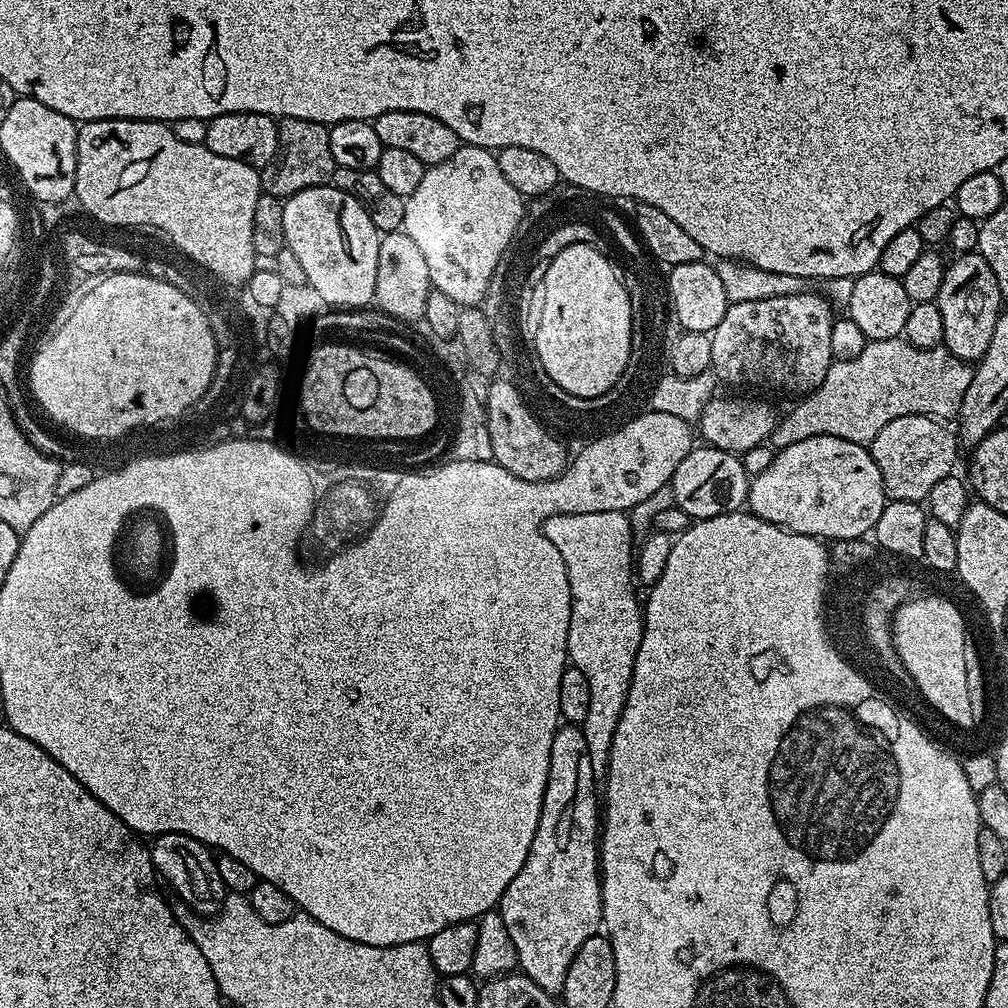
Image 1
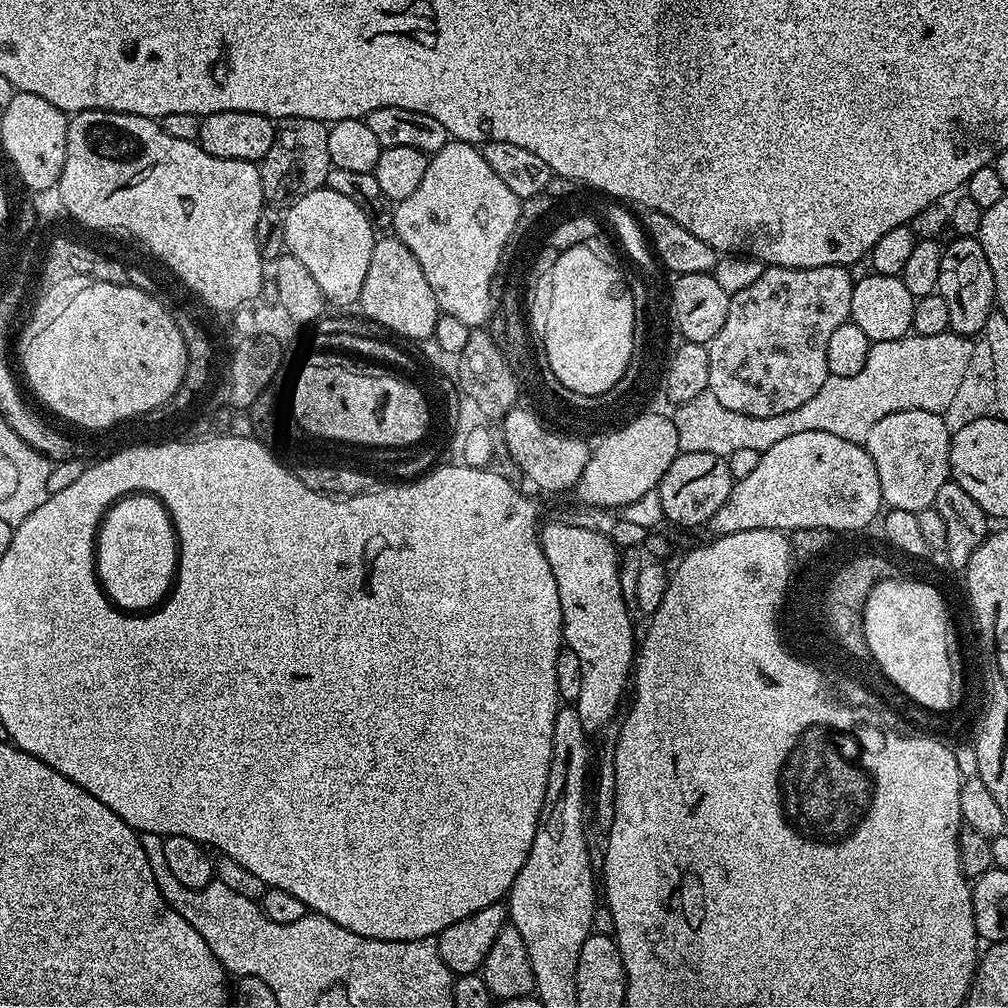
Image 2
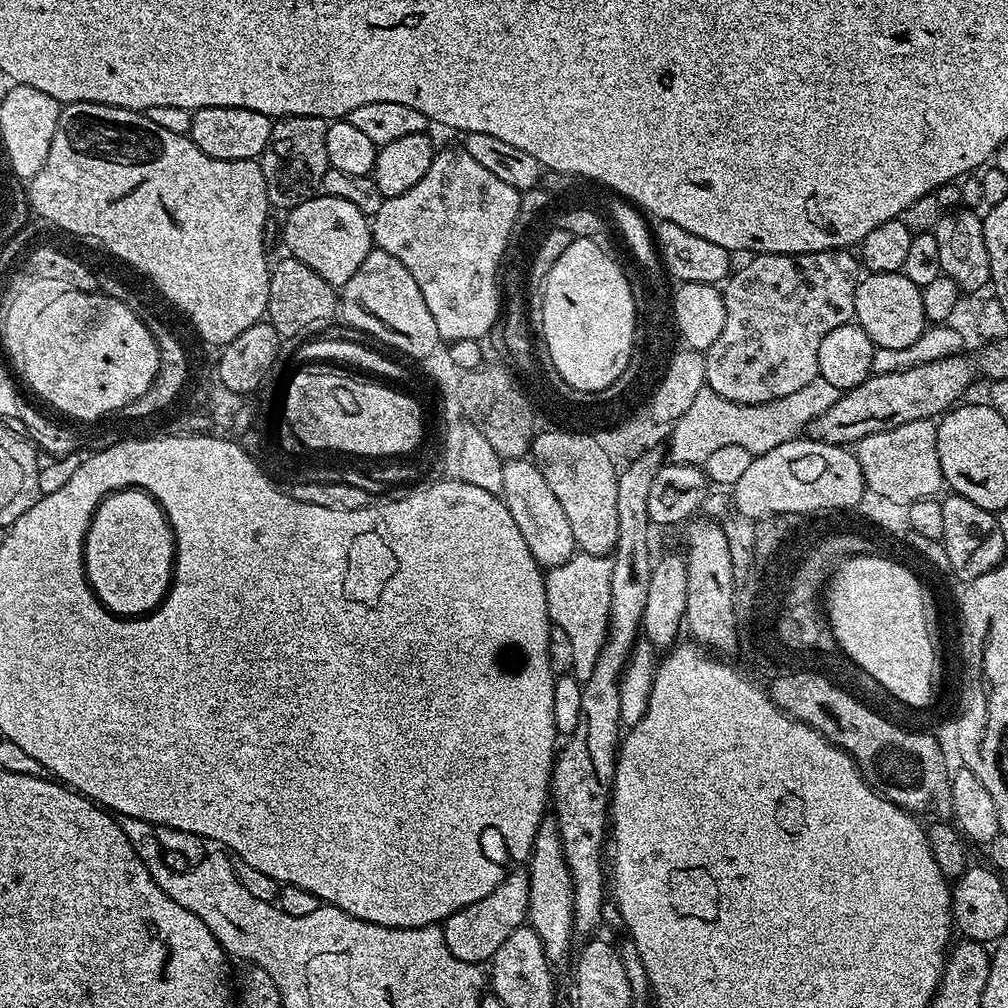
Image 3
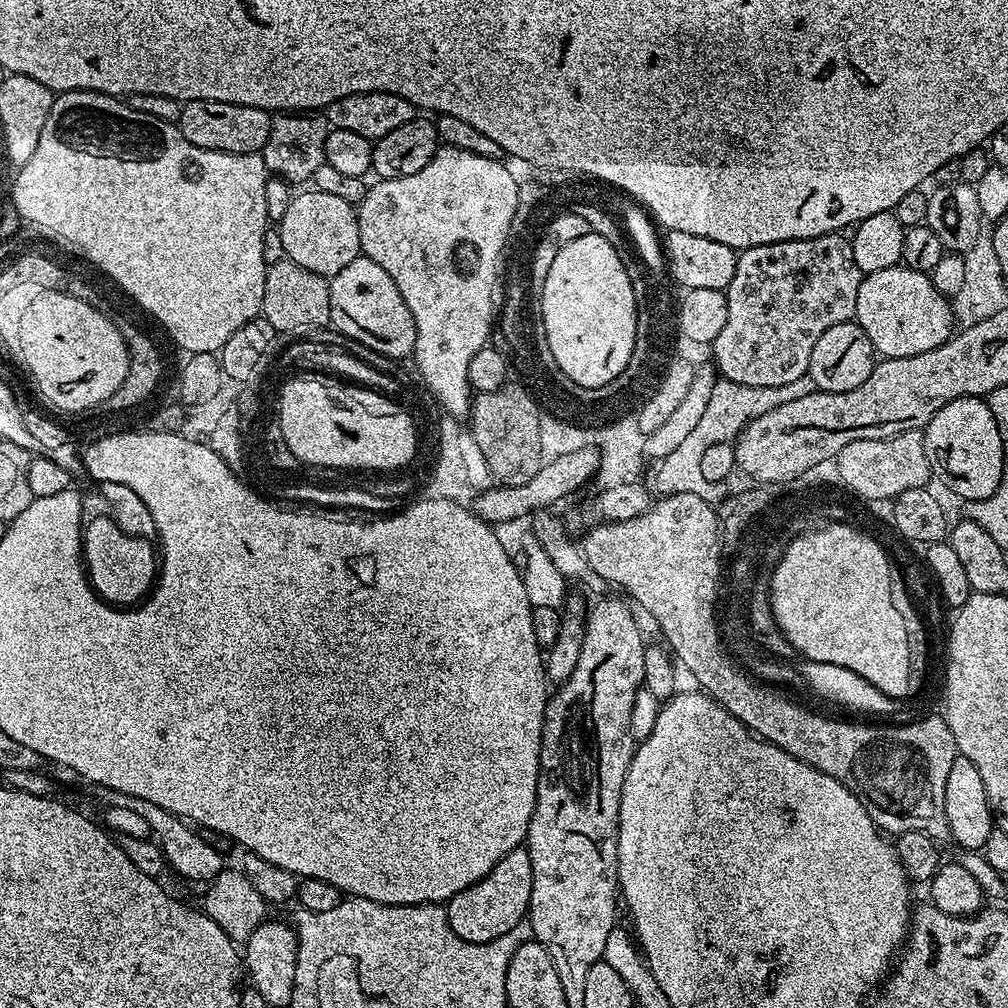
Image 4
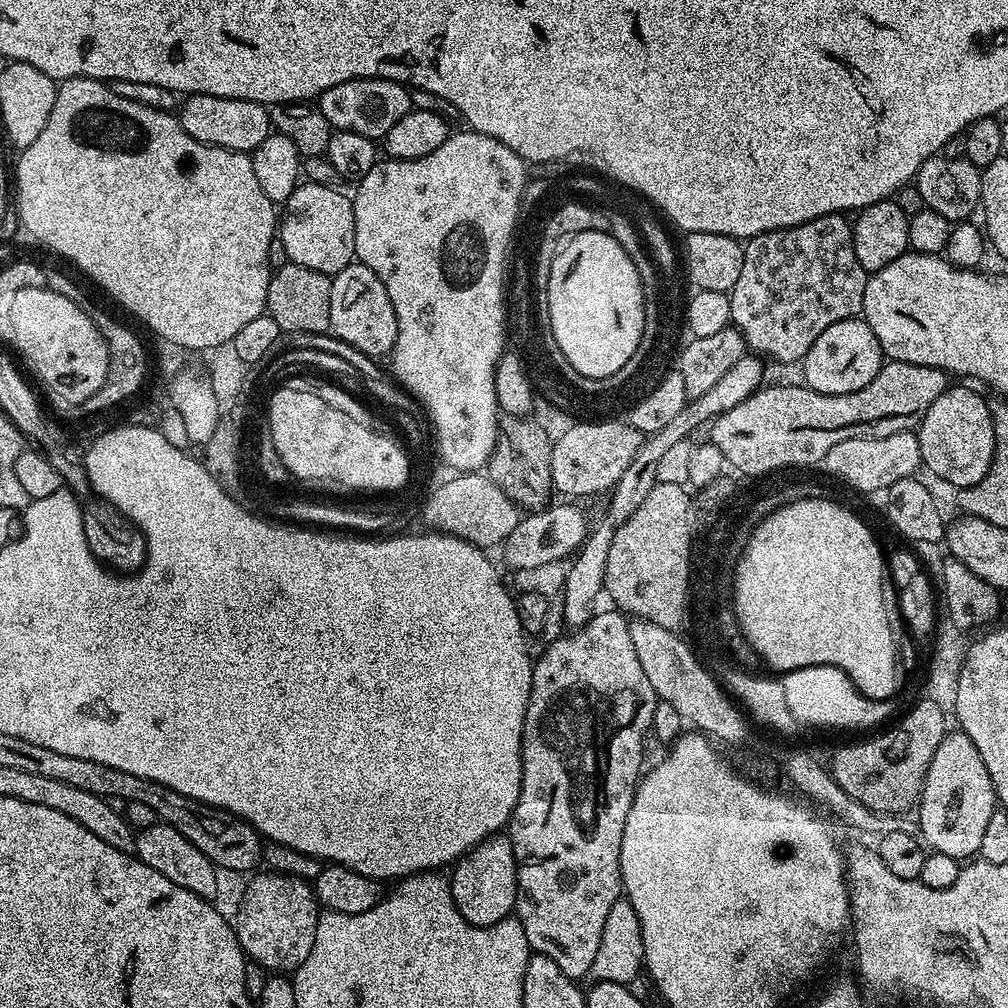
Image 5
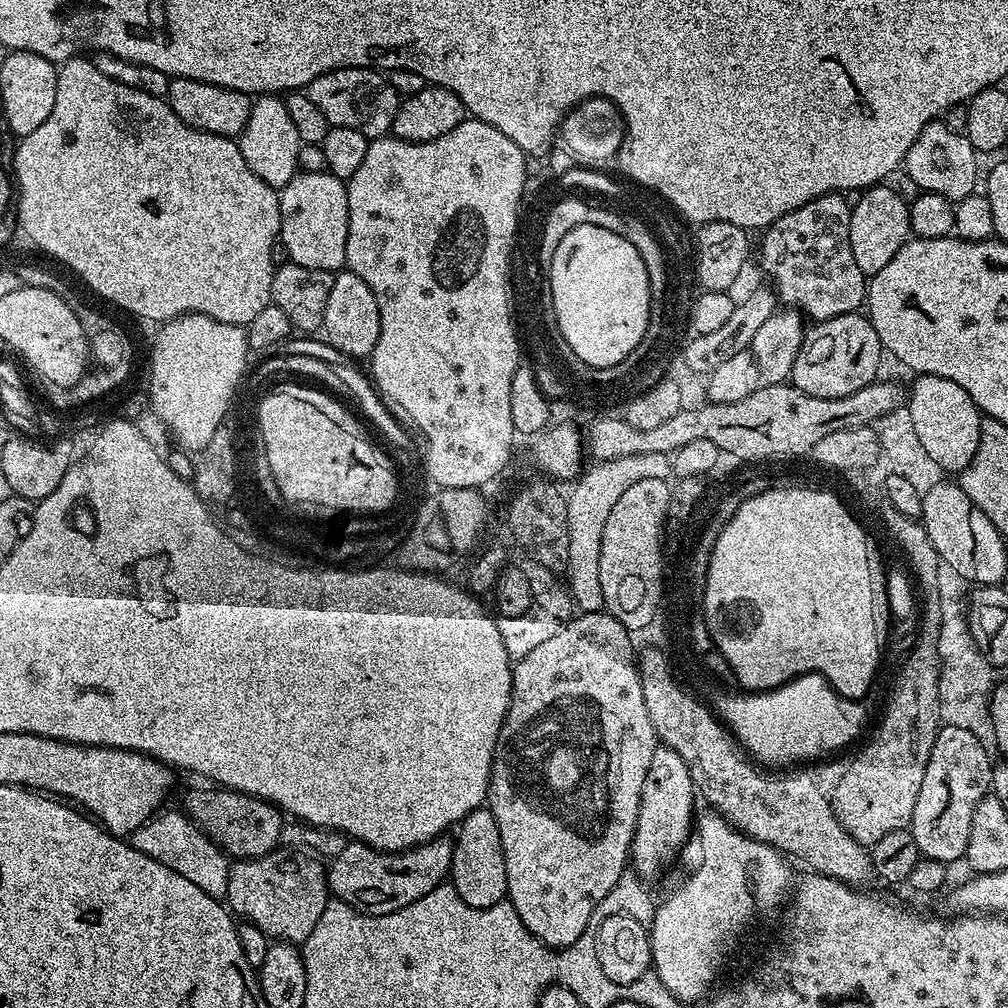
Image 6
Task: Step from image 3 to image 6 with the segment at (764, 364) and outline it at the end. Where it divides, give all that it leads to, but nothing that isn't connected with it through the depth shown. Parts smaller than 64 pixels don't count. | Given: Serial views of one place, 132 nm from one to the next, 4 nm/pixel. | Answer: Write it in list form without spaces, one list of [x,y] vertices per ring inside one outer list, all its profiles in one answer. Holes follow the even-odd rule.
[[[822,194],[790,214],[782,214],[763,229],[760,240],[760,268],[769,276],[777,301],[795,309],[809,321],[819,322],[856,312],[866,300],[866,277],[854,262],[850,250],[850,214],[847,195]]]

